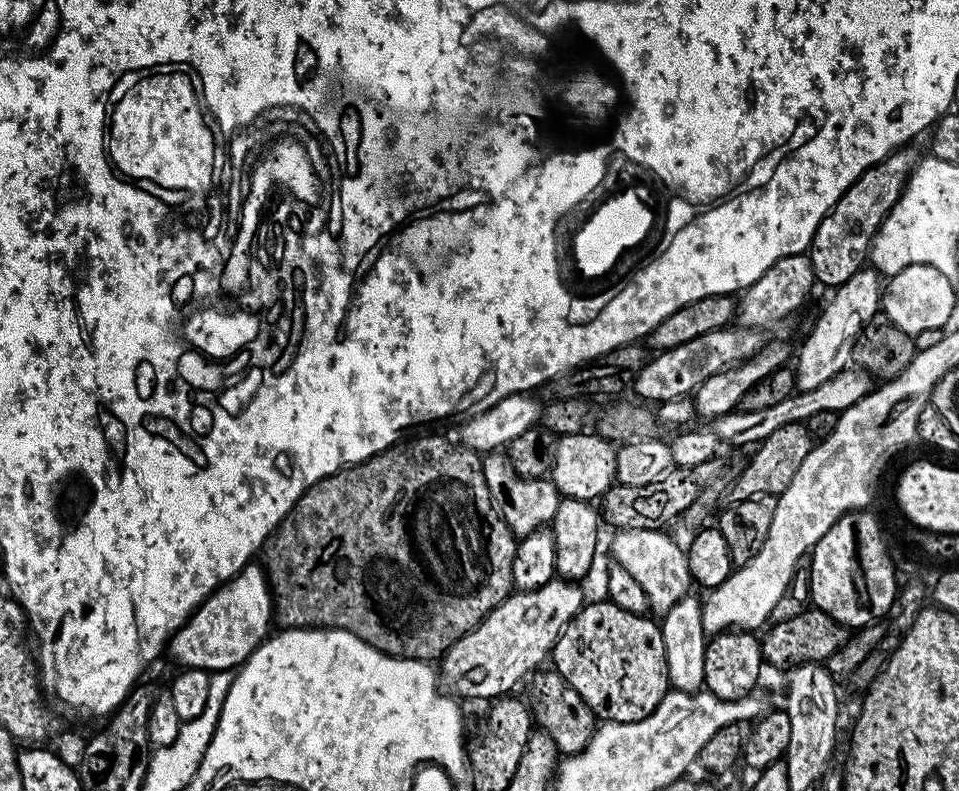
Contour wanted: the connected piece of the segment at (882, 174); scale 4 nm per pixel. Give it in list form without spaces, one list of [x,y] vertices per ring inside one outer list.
[[[908,146],[897,149],[875,167],[868,168],[847,189],[832,211],[824,216],[808,256],[819,285],[840,287],[862,268],[864,253],[871,247],[875,233],[902,194],[909,174],[918,161],[918,154],[910,149]]]

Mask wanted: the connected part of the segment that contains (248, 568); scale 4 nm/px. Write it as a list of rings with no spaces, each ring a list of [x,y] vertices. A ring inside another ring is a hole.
[[[256,562],[245,564],[241,572],[237,572],[231,580],[220,585],[211,596],[205,598],[199,608],[188,617],[186,623],[171,637],[170,652],[178,663],[185,669],[203,669],[209,674],[220,674],[224,670],[220,664],[229,664],[232,669],[236,666],[232,660],[239,660],[244,656],[244,652],[252,655],[252,651],[264,643],[270,635],[273,620],[274,624],[274,592],[270,587],[270,576],[256,565]]]

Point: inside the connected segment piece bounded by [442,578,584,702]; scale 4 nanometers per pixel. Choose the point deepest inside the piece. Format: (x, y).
(484, 664)

